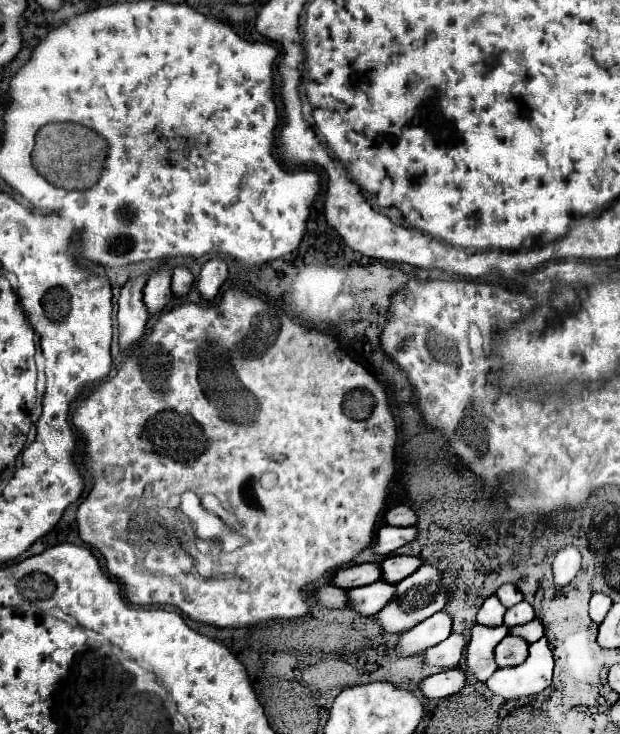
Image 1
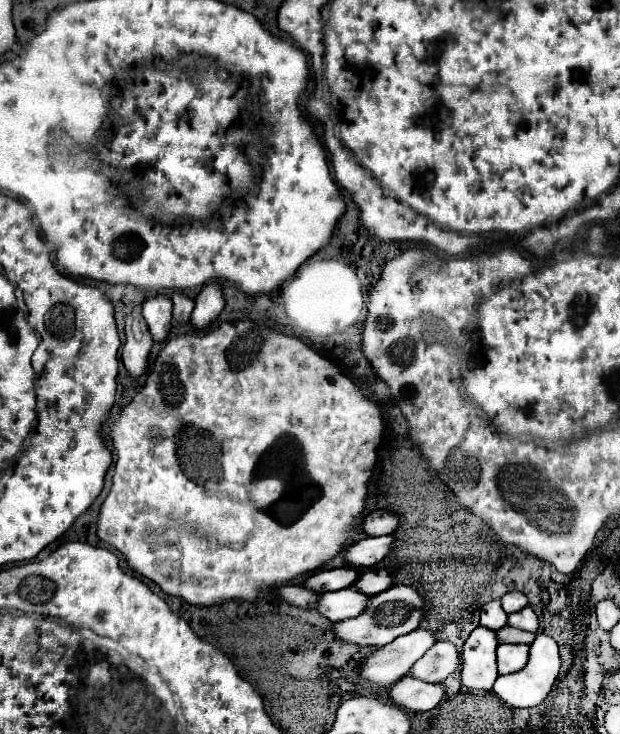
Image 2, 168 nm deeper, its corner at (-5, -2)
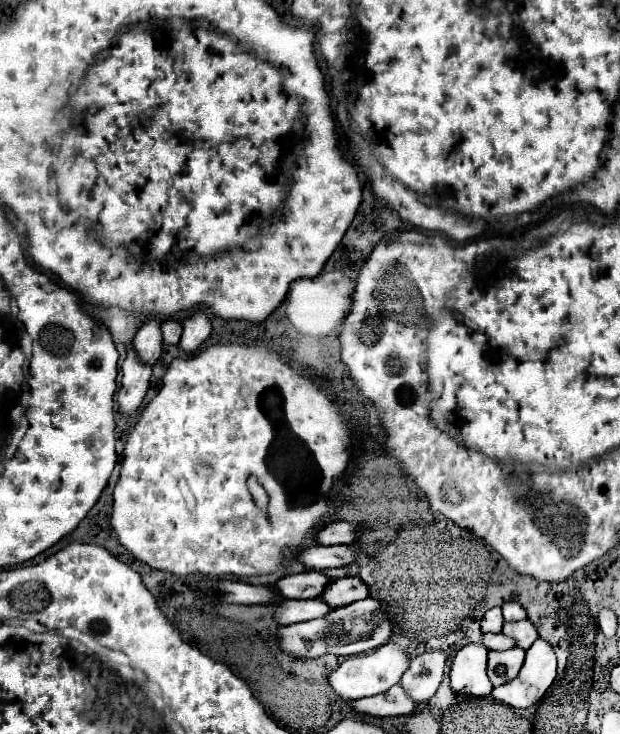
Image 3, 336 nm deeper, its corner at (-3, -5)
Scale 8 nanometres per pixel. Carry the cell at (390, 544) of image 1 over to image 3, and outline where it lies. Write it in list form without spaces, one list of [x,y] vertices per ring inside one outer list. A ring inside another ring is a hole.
[[[331,545],[331,547],[307,547],[301,555],[299,561],[305,567],[311,569],[329,569],[329,567],[347,567],[355,561],[355,547],[351,545]]]

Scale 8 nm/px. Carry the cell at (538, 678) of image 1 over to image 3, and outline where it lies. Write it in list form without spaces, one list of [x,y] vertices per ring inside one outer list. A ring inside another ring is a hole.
[[[537,639],[527,649],[525,663],[523,663],[519,675],[515,679],[495,687],[491,695],[497,701],[501,701],[509,707],[515,707],[515,709],[533,707],[535,703],[541,701],[545,691],[555,681],[555,669],[557,669],[557,661],[555,661],[553,647],[547,641]]]

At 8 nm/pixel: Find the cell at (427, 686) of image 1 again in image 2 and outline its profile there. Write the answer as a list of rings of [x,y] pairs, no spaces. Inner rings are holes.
[[[403,676],[391,690],[387,690],[387,696],[395,706],[409,712],[427,712],[441,702],[443,688],[441,684],[425,684],[413,676]]]

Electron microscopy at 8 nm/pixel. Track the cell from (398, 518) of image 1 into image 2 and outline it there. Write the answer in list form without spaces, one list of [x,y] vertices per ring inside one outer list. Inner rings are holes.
[[[371,512],[363,524],[361,524],[361,532],[367,536],[385,536],[385,534],[393,534],[397,528],[397,516],[391,512]]]

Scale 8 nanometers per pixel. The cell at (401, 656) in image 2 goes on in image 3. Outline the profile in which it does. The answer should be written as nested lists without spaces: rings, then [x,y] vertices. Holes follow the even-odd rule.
[[[387,643],[383,647],[377,647],[371,653],[365,655],[355,655],[349,657],[347,661],[343,661],[331,675],[329,675],[329,683],[333,685],[333,689],[343,695],[345,699],[363,699],[363,697],[371,697],[371,695],[379,695],[383,691],[389,691],[395,683],[399,683],[401,675],[407,671],[409,667],[409,655],[399,649],[399,645],[395,643]]]

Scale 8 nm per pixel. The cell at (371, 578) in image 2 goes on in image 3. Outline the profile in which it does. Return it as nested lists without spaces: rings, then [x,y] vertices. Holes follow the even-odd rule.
[[[345,577],[345,579],[335,579],[333,583],[327,585],[325,593],[321,595],[323,601],[327,601],[331,607],[343,607],[351,605],[359,599],[369,597],[369,587],[363,585],[359,577]]]

